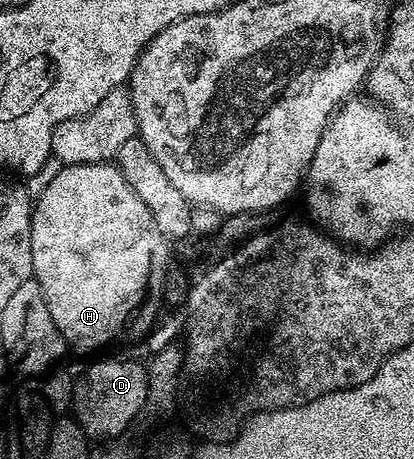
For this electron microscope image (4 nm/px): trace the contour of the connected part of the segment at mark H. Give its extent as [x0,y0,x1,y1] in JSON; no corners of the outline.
[31,165,169,353]

